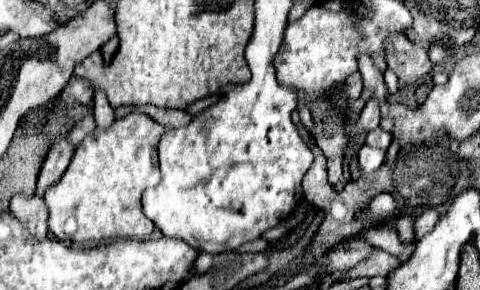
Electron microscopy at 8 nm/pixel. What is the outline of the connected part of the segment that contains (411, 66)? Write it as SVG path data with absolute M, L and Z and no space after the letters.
M393 35L391 45L395 49L395 55L389 55L387 63L389 69L393 69L395 75L399 77L399 89L413 85L419 77L431 71L433 65L423 45L415 45L403 35Z

